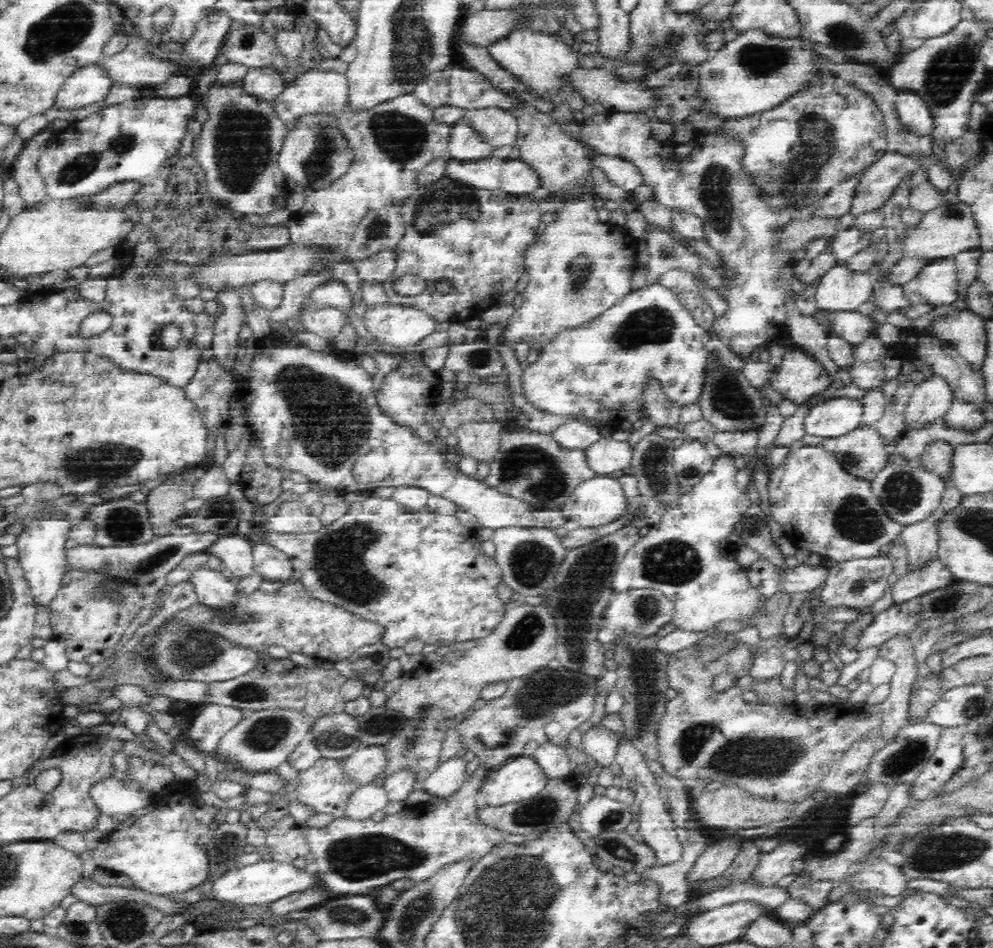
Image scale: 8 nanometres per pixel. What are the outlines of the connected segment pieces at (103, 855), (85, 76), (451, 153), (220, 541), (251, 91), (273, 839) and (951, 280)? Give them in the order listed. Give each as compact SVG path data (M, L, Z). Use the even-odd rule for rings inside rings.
M174 777L166 786L150 790L149 794L150 808L134 819L127 828L108 834L101 846L92 851L93 858L98 867L126 876L128 884L137 890L160 896L188 892L206 881L209 870L208 856L204 848L214 836L214 830L194 816L194 810L201 803L201 792L196 785L190 784L190 780Z
M103 64L78 68L57 90L55 104L62 108L80 108L100 102L113 83L110 71Z
M465 116L456 118L450 124L448 142L446 142L446 154L450 159L473 162L498 152L497 148L483 140Z
M232 533L228 536L217 536L202 553L223 560L235 579L239 579L253 573L250 550L250 540Z
M254 69L246 72L240 80L242 91L260 100L272 100L284 86L281 75L262 69Z
M292 815L282 817L278 826L268 830L266 840L270 847L268 857L280 862L290 862L296 856L312 852L307 830L308 828L299 826Z
M941 257L926 265L916 278L903 284L907 299L933 305L952 302L958 288L958 269L955 262L956 257Z

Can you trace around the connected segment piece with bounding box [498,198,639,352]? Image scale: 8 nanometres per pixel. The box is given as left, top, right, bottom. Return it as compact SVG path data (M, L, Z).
M597 198L570 203L568 208L556 212L557 220L548 225L540 239L525 251L525 266L529 270L528 284L519 298L516 310L504 323L498 337L500 344L508 348L526 344L529 350L533 348L540 352L550 346L561 332L584 327L593 320L600 319L632 288L630 280L637 267L635 258L639 240L626 234L623 227L610 221L601 221L598 210Z

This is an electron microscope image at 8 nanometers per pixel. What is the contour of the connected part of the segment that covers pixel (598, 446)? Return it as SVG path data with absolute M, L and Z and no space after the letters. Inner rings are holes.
M612 438L598 440L588 449L590 454L590 467L597 474L608 475L631 467L634 458L634 449L625 442L618 442Z

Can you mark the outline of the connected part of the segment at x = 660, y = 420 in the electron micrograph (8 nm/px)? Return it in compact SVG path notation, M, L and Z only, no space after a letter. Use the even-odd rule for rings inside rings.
M652 386L649 390L650 392L646 392L645 408L648 409L655 428L679 428L682 425L680 408L671 406L658 387Z

